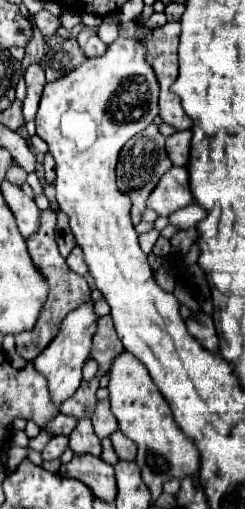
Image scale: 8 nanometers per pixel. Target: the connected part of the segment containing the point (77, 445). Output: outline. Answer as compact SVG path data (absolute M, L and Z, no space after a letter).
M78 419L78 425L72 431L72 435L70 435L70 449L76 455L90 453L94 457L100 457L100 453L102 453L100 439L94 435L94 429L92 429L90 419Z

